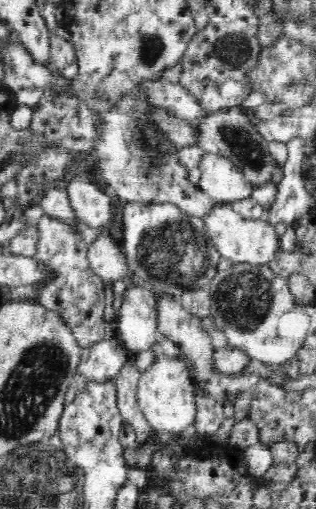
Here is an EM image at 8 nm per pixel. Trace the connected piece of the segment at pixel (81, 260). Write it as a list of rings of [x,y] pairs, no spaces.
[[[44,215],[36,227],[38,228],[37,241],[35,253],[31,255],[31,258],[35,260],[37,266],[49,265],[53,279],[39,289],[35,289],[33,283],[33,293],[26,301],[39,304],[59,314],[60,321],[63,321],[63,325],[71,330],[82,348],[91,347],[98,341],[117,337],[115,323],[104,320],[103,287],[105,282],[91,269],[88,247],[80,233],[76,233],[72,227],[68,227],[57,219],[50,219],[47,215]]]

